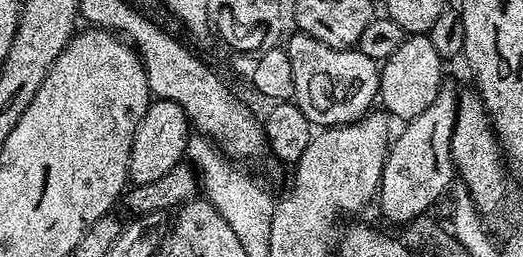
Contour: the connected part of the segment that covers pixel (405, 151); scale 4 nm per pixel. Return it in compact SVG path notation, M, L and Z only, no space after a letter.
M443 84L431 100L431 105L419 112L419 116L408 119L401 135L392 139L389 154L383 164L383 176L379 191L381 214L389 222L408 223L424 215L441 197L445 189L455 182L455 167L451 152L451 136L455 128L458 91Z

